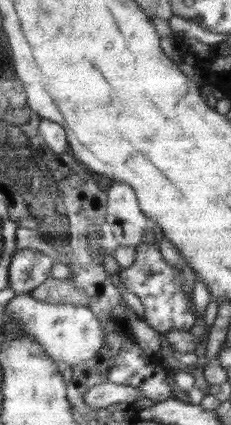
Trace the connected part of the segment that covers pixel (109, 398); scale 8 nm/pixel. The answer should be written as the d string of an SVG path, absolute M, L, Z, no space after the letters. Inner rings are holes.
M106 382L98 386L90 388L84 394L84 404L90 408L106 408L110 404L116 403L140 403L140 394L137 389L132 389L130 386L121 386Z

